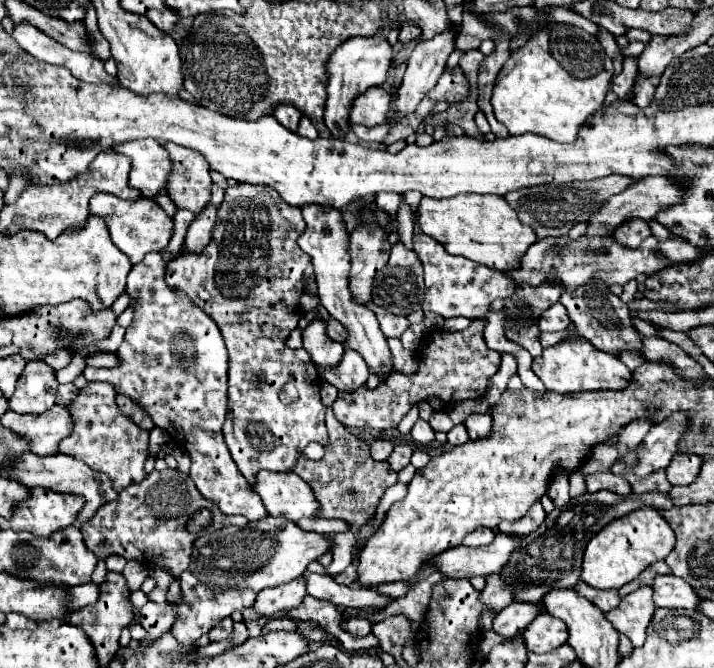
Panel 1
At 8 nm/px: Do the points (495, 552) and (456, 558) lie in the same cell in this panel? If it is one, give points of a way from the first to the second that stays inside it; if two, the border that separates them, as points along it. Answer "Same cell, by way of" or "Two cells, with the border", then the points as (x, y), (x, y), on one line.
Same cell, by way of (475, 558)

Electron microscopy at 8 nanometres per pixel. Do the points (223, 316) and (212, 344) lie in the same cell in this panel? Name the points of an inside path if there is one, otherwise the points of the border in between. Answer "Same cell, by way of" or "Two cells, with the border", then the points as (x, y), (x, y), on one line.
Two cells, with the border (176, 289), (179, 289), (179, 292), (184, 292), (204, 313), (207, 313), (214, 320), (218, 329), (220, 329), (229, 353), (227, 397)

